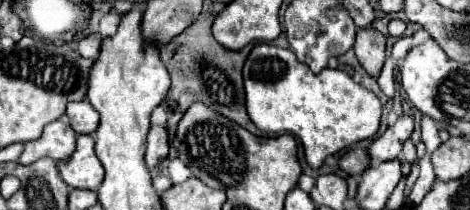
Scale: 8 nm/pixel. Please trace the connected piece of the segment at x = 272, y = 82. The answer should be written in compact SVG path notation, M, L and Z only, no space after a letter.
M272 44L252 48L244 64L244 90L246 108L256 128L268 134L288 132L296 136L312 168L320 168L328 156L372 138L380 128L382 104L376 94L356 84L344 70L324 68L312 74L308 66L296 60L292 50Z

